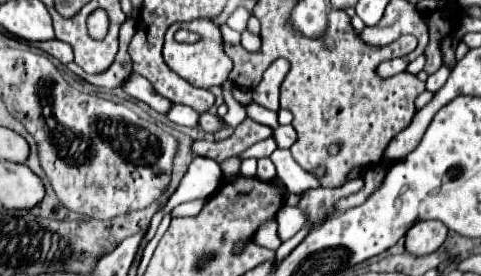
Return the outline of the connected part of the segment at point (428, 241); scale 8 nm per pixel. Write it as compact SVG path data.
M426 220L414 224L406 234L406 252L412 256L428 256L446 240L448 228L442 222Z

